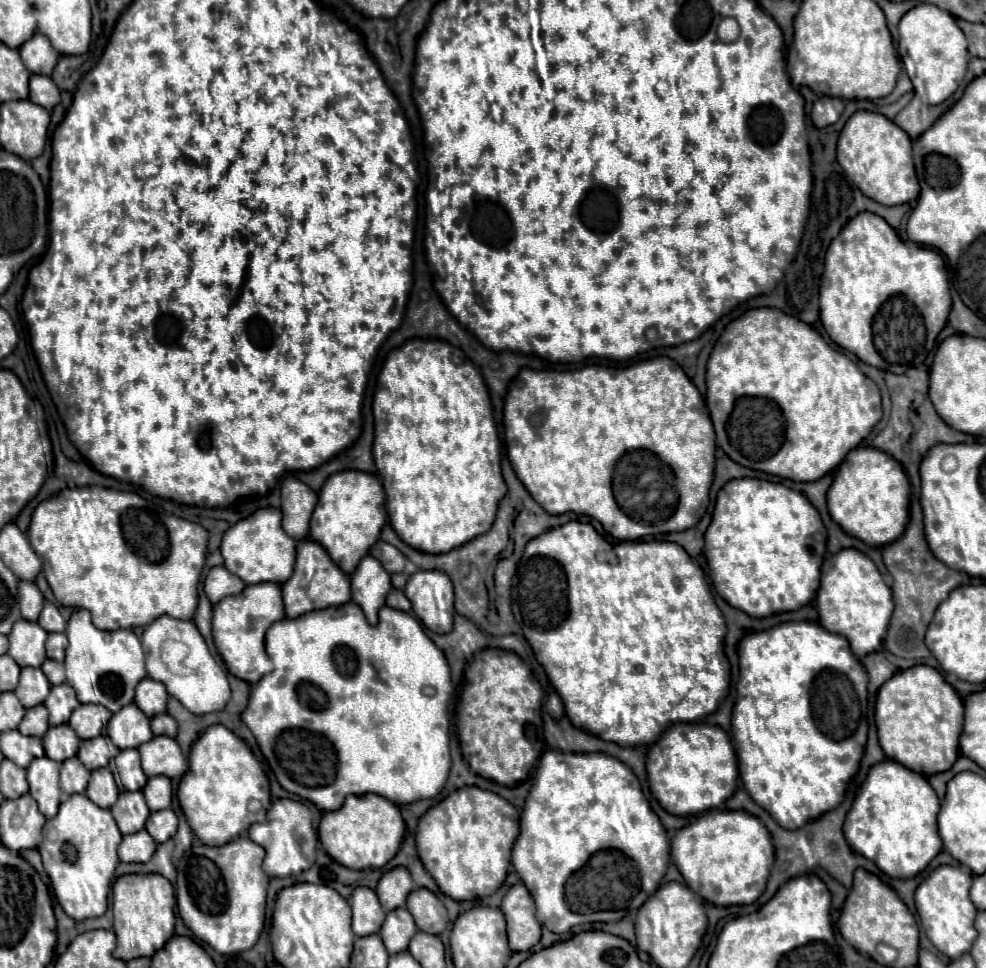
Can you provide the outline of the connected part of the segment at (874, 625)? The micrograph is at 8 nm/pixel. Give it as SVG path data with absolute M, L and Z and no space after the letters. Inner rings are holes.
M847 548L828 555L821 566L817 610L820 625L835 634L843 634L851 642L851 652L857 658L865 658L881 648L883 636L889 628L893 614L891 588L883 582L877 566L865 554L855 548Z

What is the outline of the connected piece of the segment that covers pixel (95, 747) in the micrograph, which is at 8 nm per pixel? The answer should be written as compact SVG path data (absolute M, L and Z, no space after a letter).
M103 736L99 738L91 738L91 740L83 740L81 748L77 752L77 758L87 766L87 770L97 770L109 764L109 748Z

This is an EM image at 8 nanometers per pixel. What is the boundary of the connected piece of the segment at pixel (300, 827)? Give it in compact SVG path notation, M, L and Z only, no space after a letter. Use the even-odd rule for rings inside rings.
M281 798L273 800L271 808L267 810L267 820L261 824L253 824L249 828L249 838L265 848L265 860L263 860L263 870L267 876L277 876L277 878L289 878L295 876L307 868L313 866L315 862L315 848L317 848L317 832L313 830L311 824L311 812L305 804Z

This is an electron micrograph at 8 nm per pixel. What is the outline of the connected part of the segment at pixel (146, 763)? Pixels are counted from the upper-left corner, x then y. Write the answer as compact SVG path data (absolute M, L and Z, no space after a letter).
M155 736L151 742L139 746L139 754L147 776L167 776L171 780L179 780L187 772L187 758L175 738Z

